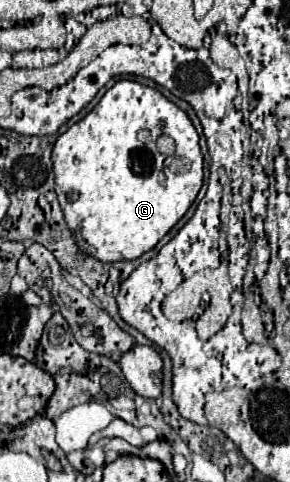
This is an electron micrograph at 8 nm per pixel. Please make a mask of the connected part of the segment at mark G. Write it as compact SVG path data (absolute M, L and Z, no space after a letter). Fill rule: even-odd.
M132 80L116 82L86 118L60 134L52 150L58 202L70 232L80 244L80 250L98 262L136 260L144 252L152 250L186 214L202 188L204 156L199 140L198 132L186 112L162 96L156 88L142 86ZM162 134L170 136L176 144L172 156L158 152L156 142Z

